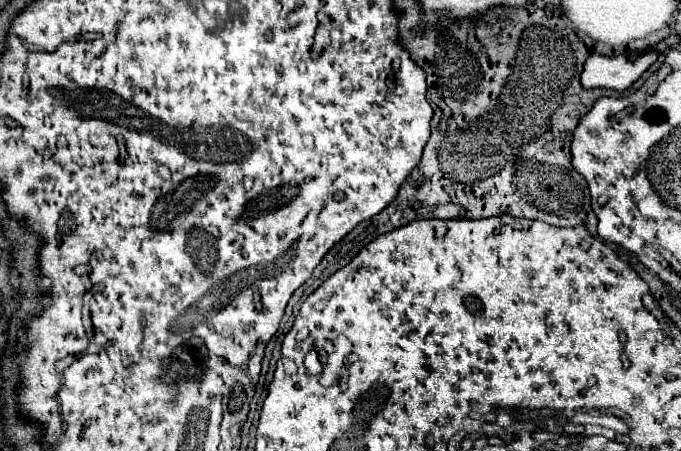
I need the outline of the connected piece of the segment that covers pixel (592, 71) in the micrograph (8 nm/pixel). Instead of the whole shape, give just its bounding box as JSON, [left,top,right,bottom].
[582,49,659,90]

